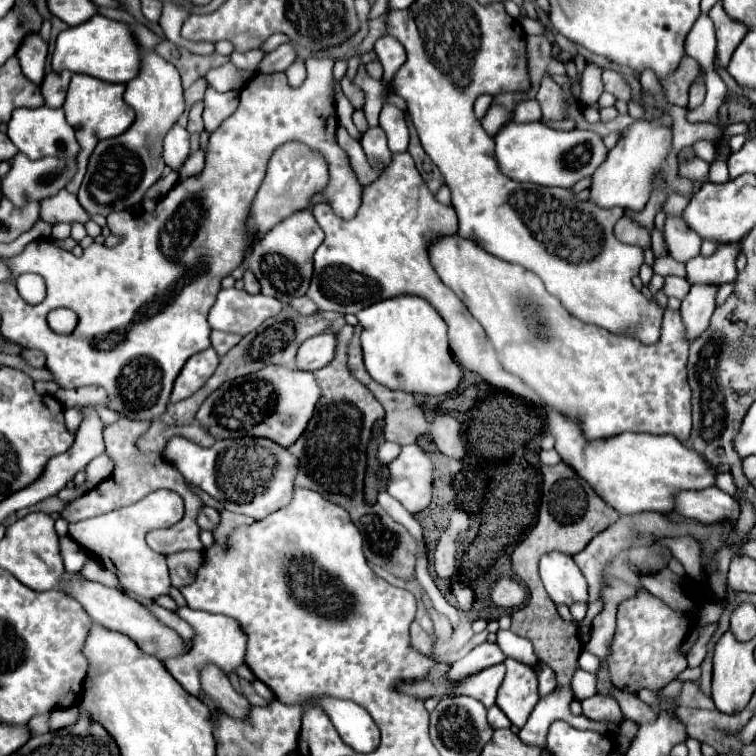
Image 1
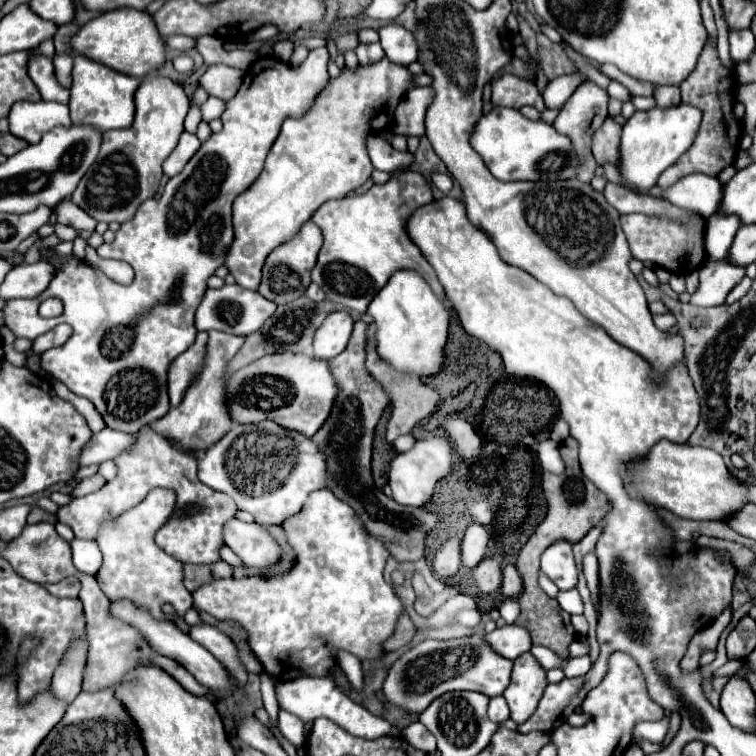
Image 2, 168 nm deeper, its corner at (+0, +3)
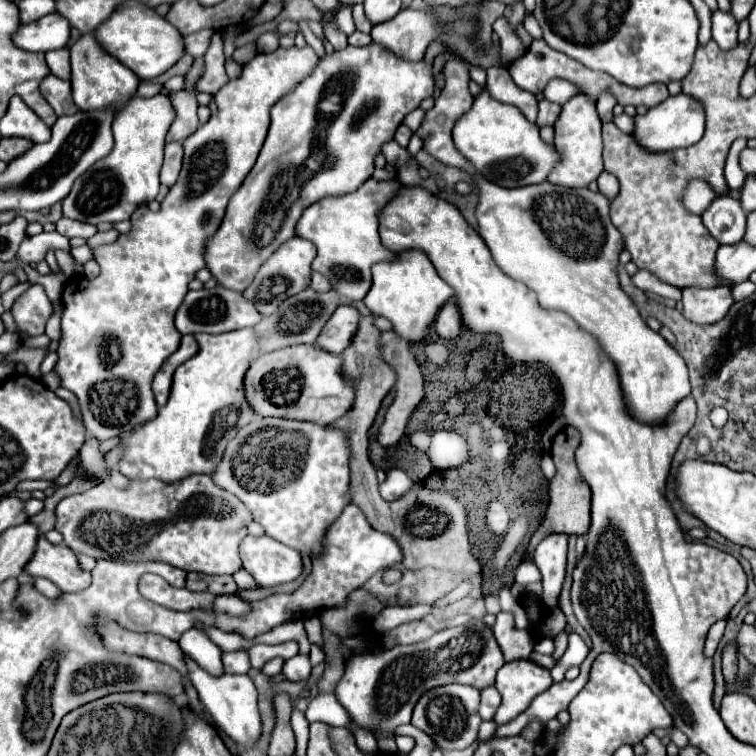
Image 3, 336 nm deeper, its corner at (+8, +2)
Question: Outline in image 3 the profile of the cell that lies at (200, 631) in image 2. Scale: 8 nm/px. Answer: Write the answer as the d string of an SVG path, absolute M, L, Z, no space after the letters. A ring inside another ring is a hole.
M246 651L222 653L222 661L226 663L226 673L248 673L250 669L250 655Z

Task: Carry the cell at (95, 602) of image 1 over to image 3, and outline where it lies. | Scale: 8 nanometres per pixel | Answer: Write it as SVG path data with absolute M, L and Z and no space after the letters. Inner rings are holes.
M186 659L186 665L188 665L188 675L198 691L198 697L200 697L204 709L212 715L218 729L222 729L238 747L252 749L262 735L262 721L260 721L258 705L256 705L258 691L254 687L252 679L246 673L222 675L222 677L214 679L212 675L206 675L206 671L194 667L194 663L190 663L190 659Z

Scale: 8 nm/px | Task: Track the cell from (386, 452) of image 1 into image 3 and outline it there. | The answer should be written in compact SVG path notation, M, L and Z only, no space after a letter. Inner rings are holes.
M418 431L414 435L410 435L410 443L416 447L416 449L428 449L430 445L430 433L428 431Z

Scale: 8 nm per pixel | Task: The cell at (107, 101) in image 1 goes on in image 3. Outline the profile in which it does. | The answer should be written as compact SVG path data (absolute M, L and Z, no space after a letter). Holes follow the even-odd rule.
M94 33L82 35L72 47L72 97L74 103L82 111L92 111L92 109L102 109L102 107L114 107L116 111L124 107L124 103L134 95L138 89L138 75L130 71L124 63L120 63L116 57L106 53L100 43L96 41Z

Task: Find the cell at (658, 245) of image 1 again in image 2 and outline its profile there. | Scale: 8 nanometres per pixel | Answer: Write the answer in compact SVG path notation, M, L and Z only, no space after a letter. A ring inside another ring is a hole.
M678 104L672 108L652 108L646 112L634 112L632 118L622 126L620 146L618 146L618 172L626 180L628 188L636 194L646 194L656 186L658 176L672 166L694 140L702 120L702 112L688 104Z

